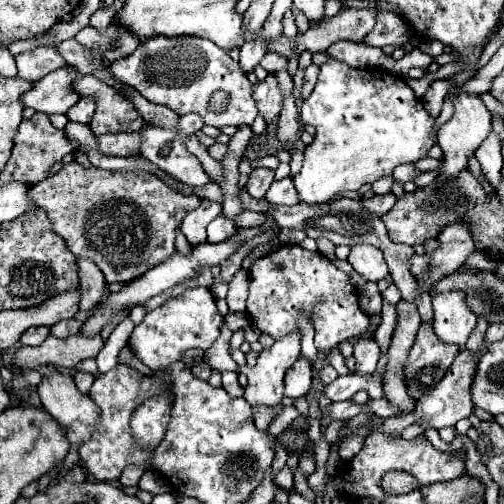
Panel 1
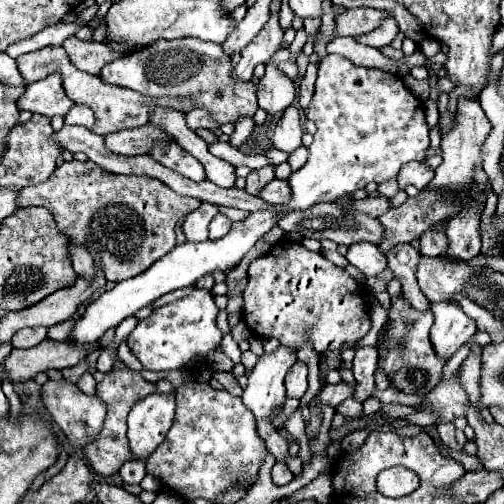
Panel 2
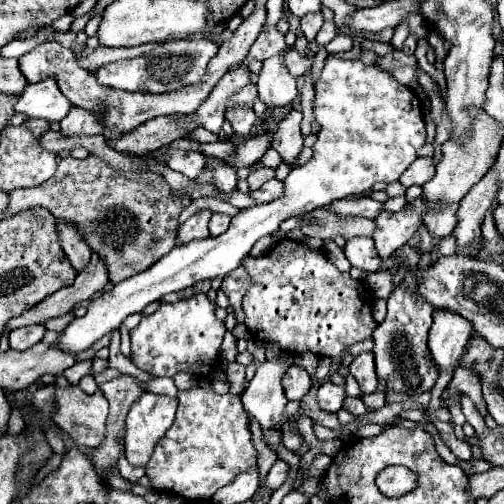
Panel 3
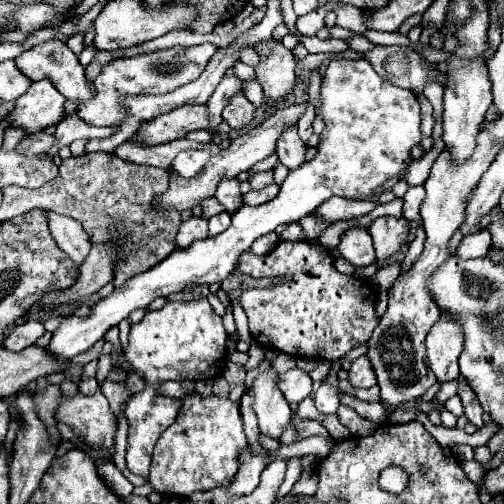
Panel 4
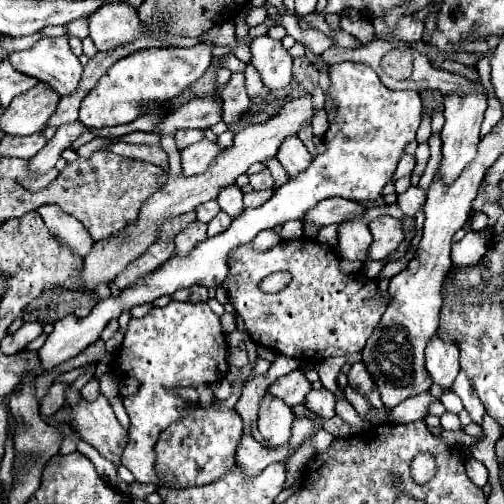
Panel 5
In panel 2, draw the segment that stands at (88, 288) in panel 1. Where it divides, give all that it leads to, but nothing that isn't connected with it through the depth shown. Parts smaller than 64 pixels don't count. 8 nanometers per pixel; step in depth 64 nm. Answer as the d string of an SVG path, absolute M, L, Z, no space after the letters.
M68 244L68 252L70 252L72 266L74 266L76 274L84 276L84 278L90 278L94 274L92 254L84 246L74 246L74 244Z

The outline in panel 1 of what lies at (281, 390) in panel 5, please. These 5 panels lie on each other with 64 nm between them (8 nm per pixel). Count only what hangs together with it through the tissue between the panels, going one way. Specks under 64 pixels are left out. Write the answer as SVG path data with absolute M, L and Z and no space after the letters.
M298 358L296 364L292 364L292 368L286 372L284 384L286 384L286 392L284 392L286 396L290 396L290 398L306 396L306 392L310 390L310 384L312 384L310 362L306 362L306 358Z

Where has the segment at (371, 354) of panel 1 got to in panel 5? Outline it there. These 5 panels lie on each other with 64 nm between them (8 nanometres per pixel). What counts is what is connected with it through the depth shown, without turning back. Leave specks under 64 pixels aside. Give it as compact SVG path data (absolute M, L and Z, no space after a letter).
M356 362L356 364L352 364L350 371L347 374L348 383L356 389L362 390L359 392L360 394L364 394L364 392L368 392L370 388L374 388L374 384L372 384L372 378L368 376L368 372L366 372L366 368L364 368L364 364L362 362Z

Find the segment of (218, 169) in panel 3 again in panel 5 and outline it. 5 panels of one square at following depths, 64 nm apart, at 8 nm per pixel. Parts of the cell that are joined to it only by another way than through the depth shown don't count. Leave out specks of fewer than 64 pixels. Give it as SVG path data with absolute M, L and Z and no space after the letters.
M234 184L228 186L228 188L222 188L222 192L218 194L216 202L220 204L220 208L230 214L232 218L236 218L242 210L244 210L244 204L242 204L242 190L236 188Z

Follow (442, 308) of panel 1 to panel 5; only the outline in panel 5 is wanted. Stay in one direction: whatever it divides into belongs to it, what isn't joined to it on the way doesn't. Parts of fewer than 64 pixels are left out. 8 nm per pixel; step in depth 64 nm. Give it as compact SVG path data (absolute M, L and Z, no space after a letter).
M434 336L426 348L426 368L434 384L444 390L450 388L456 378L456 372L460 372L456 344L444 344L444 340Z

